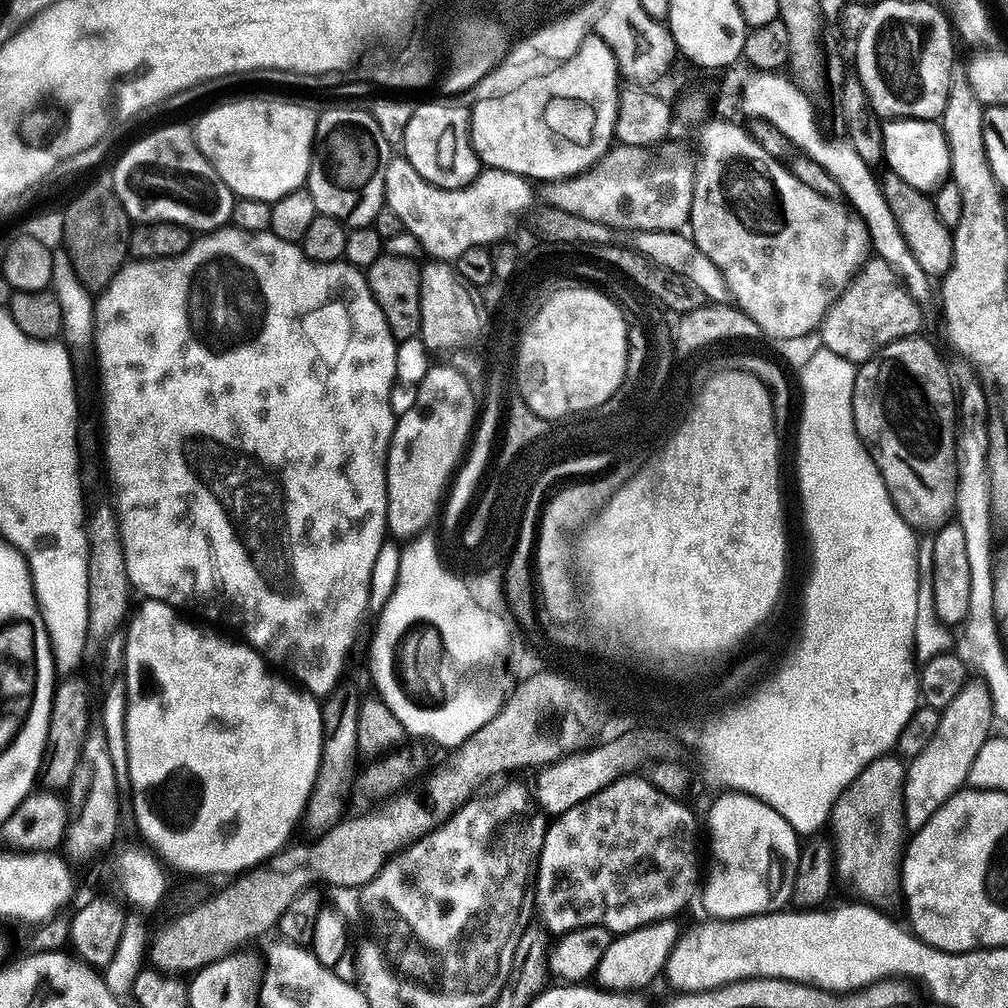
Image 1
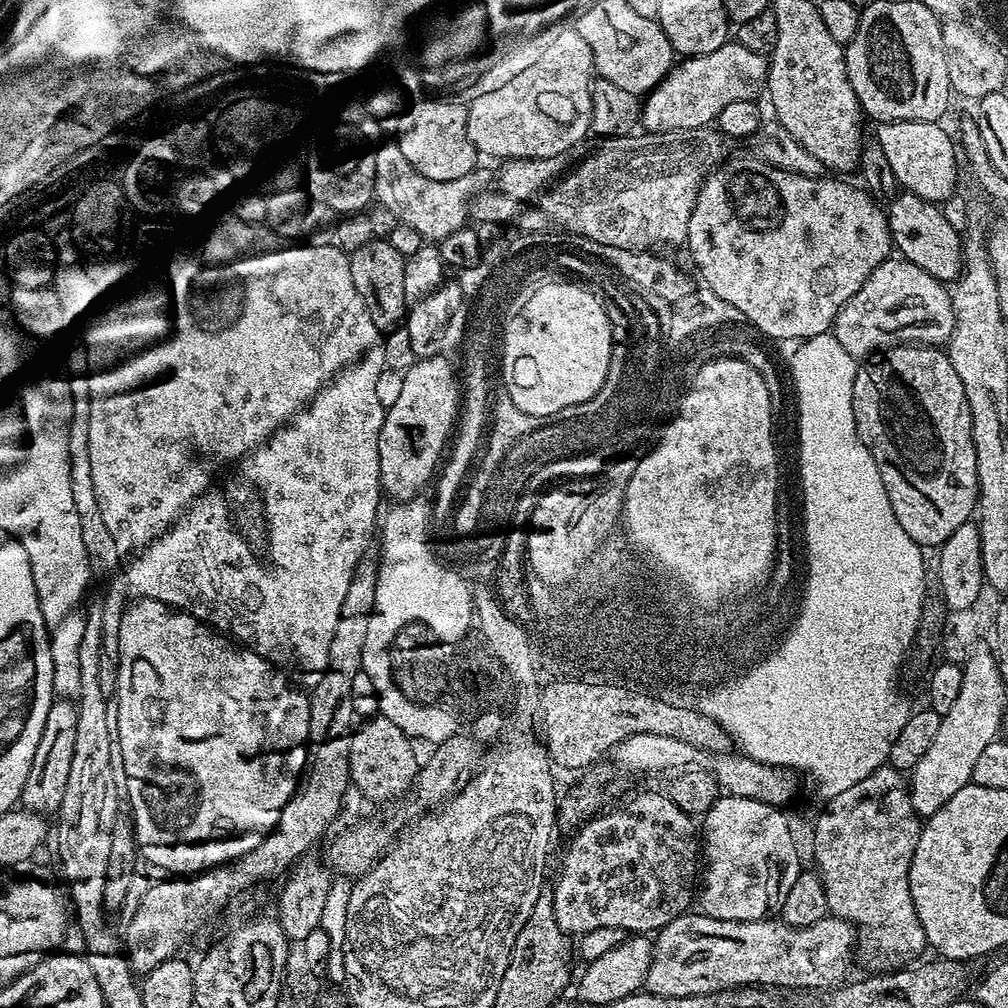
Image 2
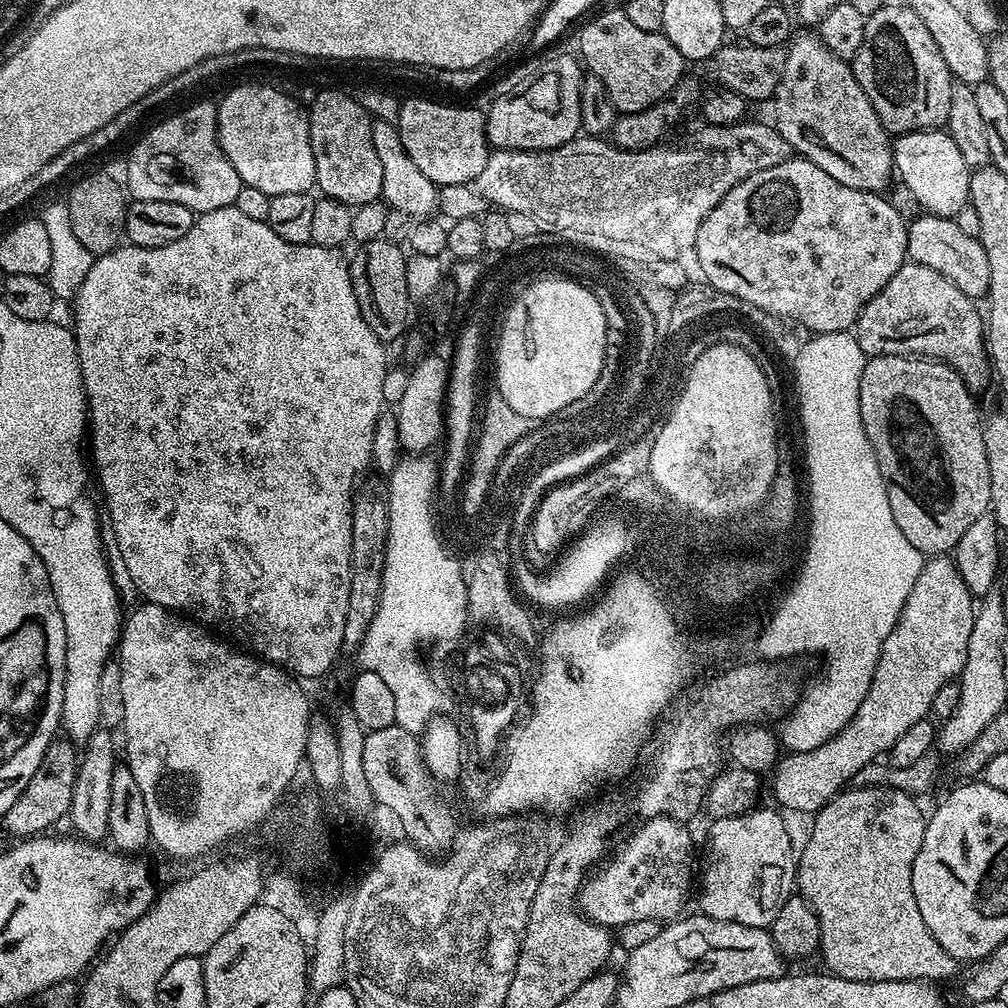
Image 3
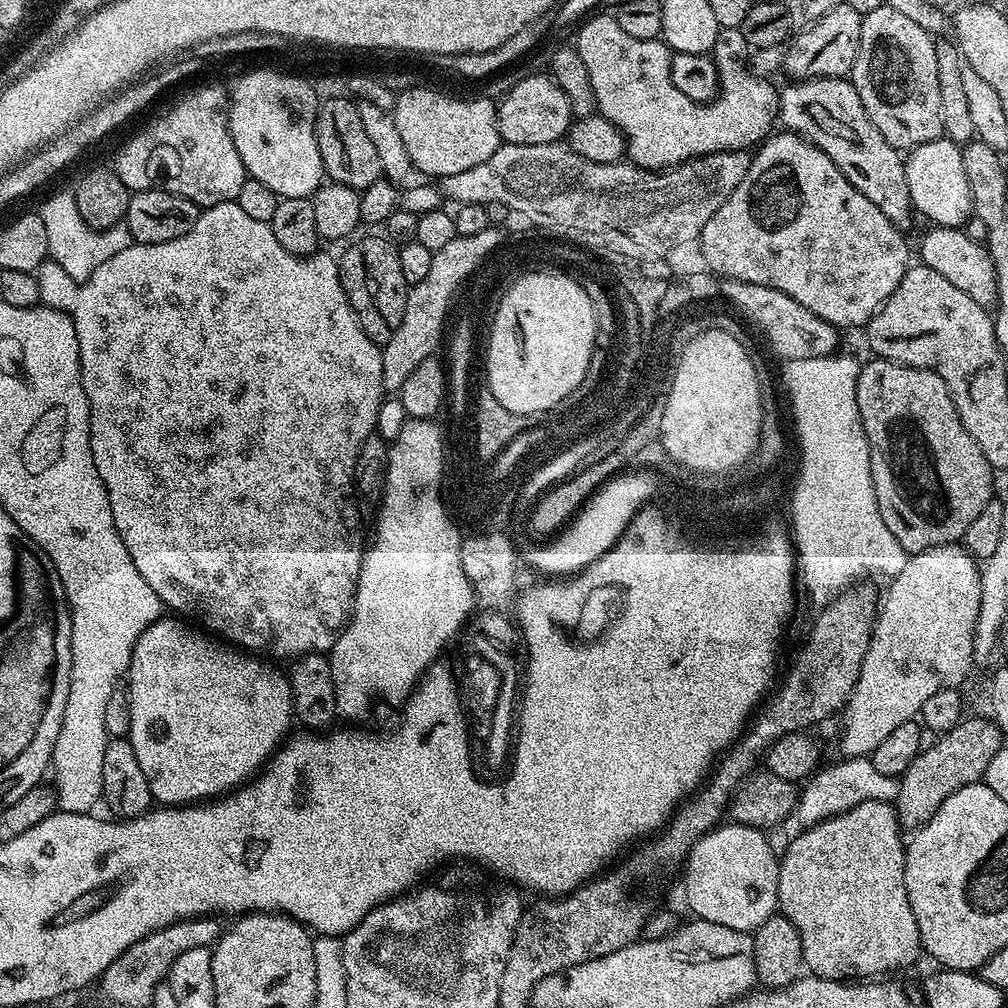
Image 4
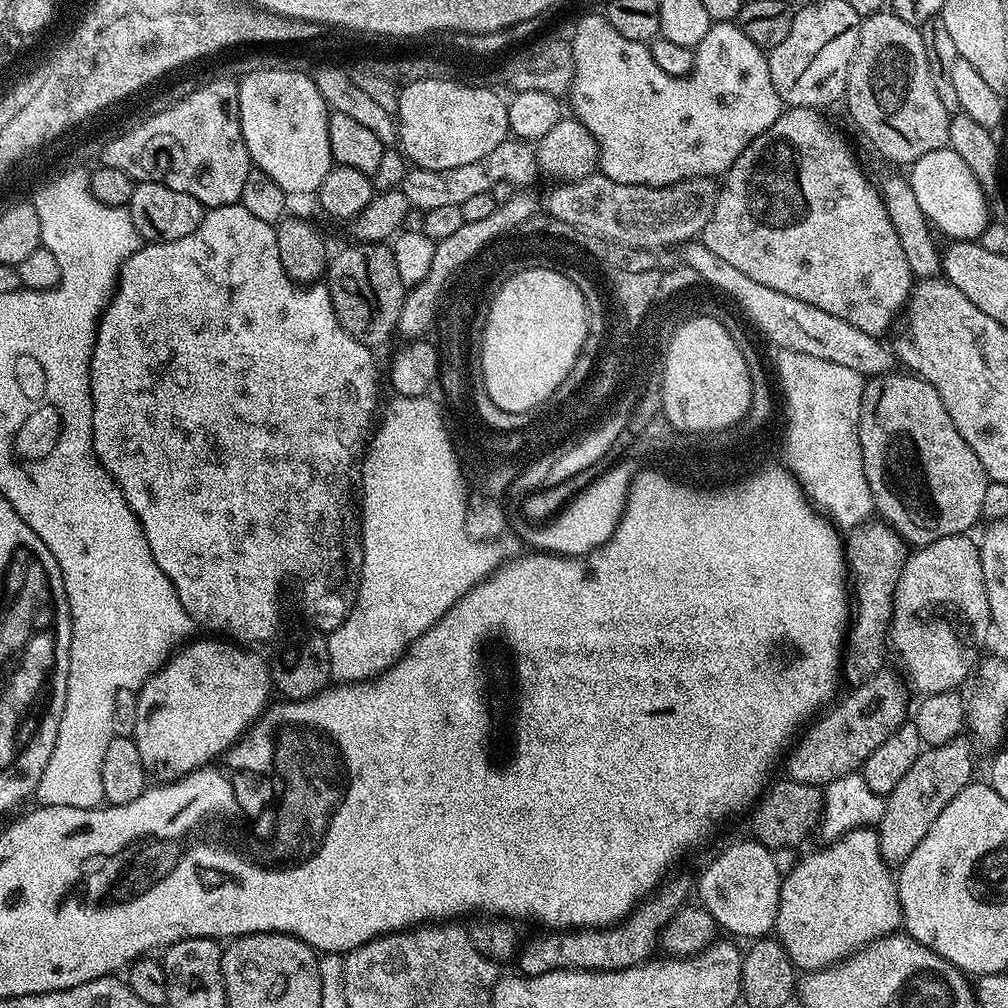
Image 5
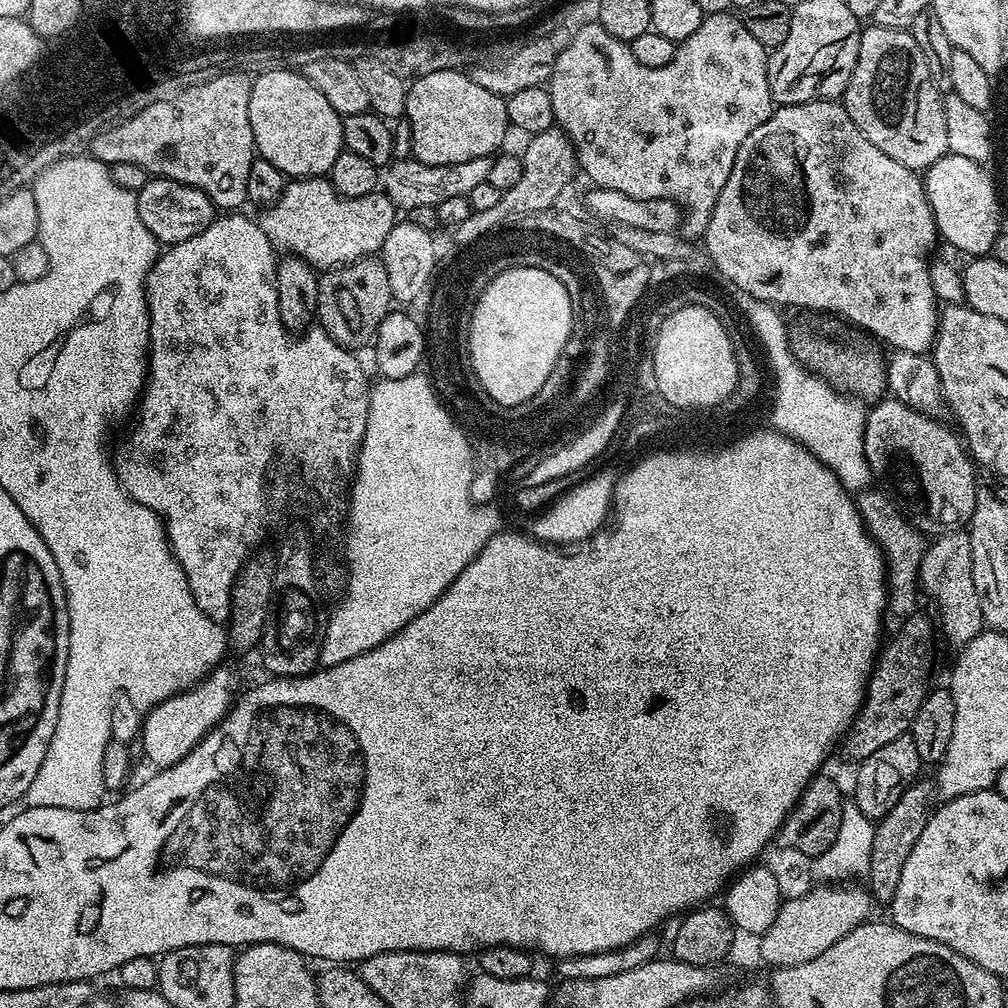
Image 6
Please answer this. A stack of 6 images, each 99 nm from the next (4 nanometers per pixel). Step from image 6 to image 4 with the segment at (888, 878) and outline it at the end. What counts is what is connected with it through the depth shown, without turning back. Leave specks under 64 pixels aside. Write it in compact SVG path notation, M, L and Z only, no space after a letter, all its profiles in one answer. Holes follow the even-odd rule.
M965 717L958 726L943 733L930 748L921 749L914 762L899 779L899 791L895 798L896 816L903 829L914 830L937 812L946 798L962 786L979 783L990 764L990 759L1004 746L1004 737L994 720L989 717Z

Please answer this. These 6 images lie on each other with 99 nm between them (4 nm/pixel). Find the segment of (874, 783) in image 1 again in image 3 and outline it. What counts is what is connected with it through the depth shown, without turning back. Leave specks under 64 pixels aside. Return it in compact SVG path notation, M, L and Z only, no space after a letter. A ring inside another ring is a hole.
M883 784L872 787L852 786L839 792L815 813L809 842L798 853L795 887L818 918L818 956L824 959L823 967L833 976L858 982L945 982L951 976L961 975L961 961L955 960L946 954L946 950L942 950L942 946L938 946L938 938L934 938L934 934L930 934L930 926L922 922L922 914L914 898L914 858L918 858L926 823L925 813L920 813L916 802L915 795L884 787Z

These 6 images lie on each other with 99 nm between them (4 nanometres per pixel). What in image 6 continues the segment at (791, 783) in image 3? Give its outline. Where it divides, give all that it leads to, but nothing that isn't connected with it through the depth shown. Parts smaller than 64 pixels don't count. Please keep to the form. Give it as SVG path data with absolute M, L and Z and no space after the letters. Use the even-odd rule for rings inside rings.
M961 530L959 532L948 532L945 536L935 537L935 539L933 539L931 543L925 547L924 557L922 558L922 566L920 567L920 588L923 589L923 591L928 591L929 594L932 595L932 600L936 603L937 610L940 611L940 622L938 618L939 627L940 624L944 627L944 636L950 643L956 644L955 646L969 644L972 639L985 627L982 606L980 605L980 599L978 598L978 590L974 586L974 574L972 573L972 537L967 531Z

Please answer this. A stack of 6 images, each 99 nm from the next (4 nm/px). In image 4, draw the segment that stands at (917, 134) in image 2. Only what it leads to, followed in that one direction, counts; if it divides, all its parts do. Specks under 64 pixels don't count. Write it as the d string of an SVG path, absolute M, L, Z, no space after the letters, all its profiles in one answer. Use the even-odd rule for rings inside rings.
M947 138L920 144L907 153L906 182L910 186L912 207L915 211L926 214L928 222L933 225L942 228L958 228L967 224L969 216L973 215L970 182L966 182L966 166L962 166L963 157L961 145Z

